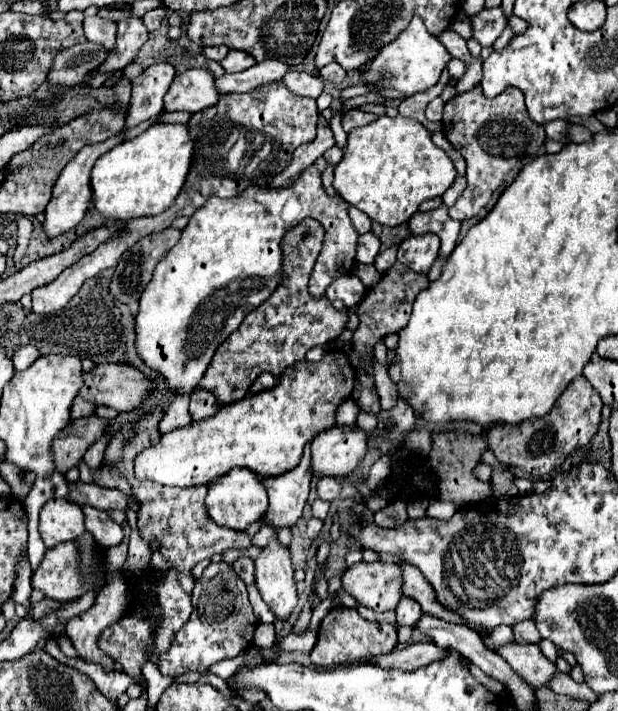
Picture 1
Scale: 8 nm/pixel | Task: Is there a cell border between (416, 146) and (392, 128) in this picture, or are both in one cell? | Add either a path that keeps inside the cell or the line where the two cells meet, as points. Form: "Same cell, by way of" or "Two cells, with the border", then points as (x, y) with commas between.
Same cell, by way of (394, 142)

